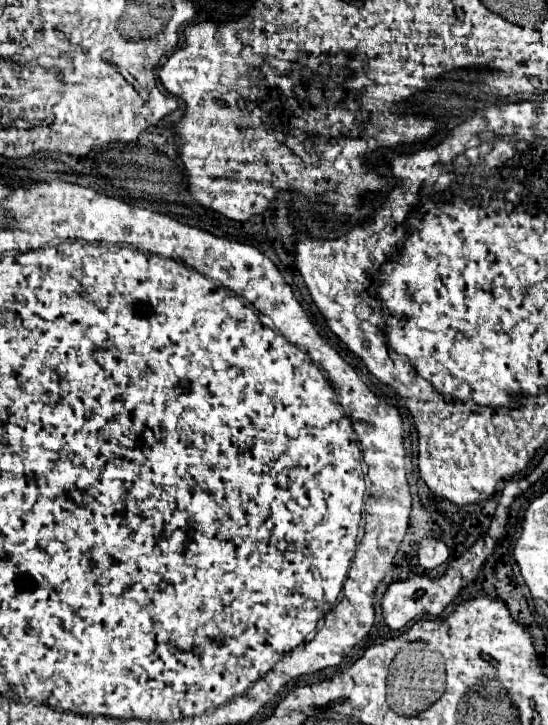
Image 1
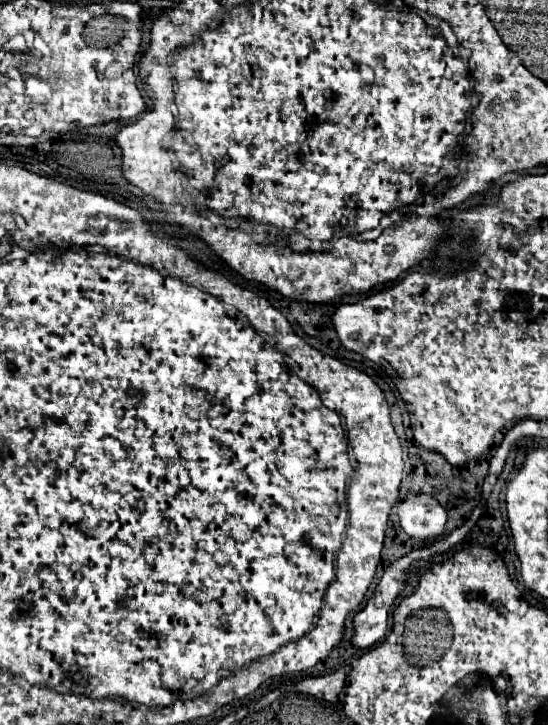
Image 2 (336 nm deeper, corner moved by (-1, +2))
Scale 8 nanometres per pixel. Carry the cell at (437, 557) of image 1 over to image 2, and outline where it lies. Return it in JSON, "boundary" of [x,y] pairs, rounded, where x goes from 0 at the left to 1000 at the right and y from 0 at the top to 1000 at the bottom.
{"boundary":[[[752,681],[726,695],[726,720],[734,731],[770,748],[810,739],[814,703],[785,681]]]}

